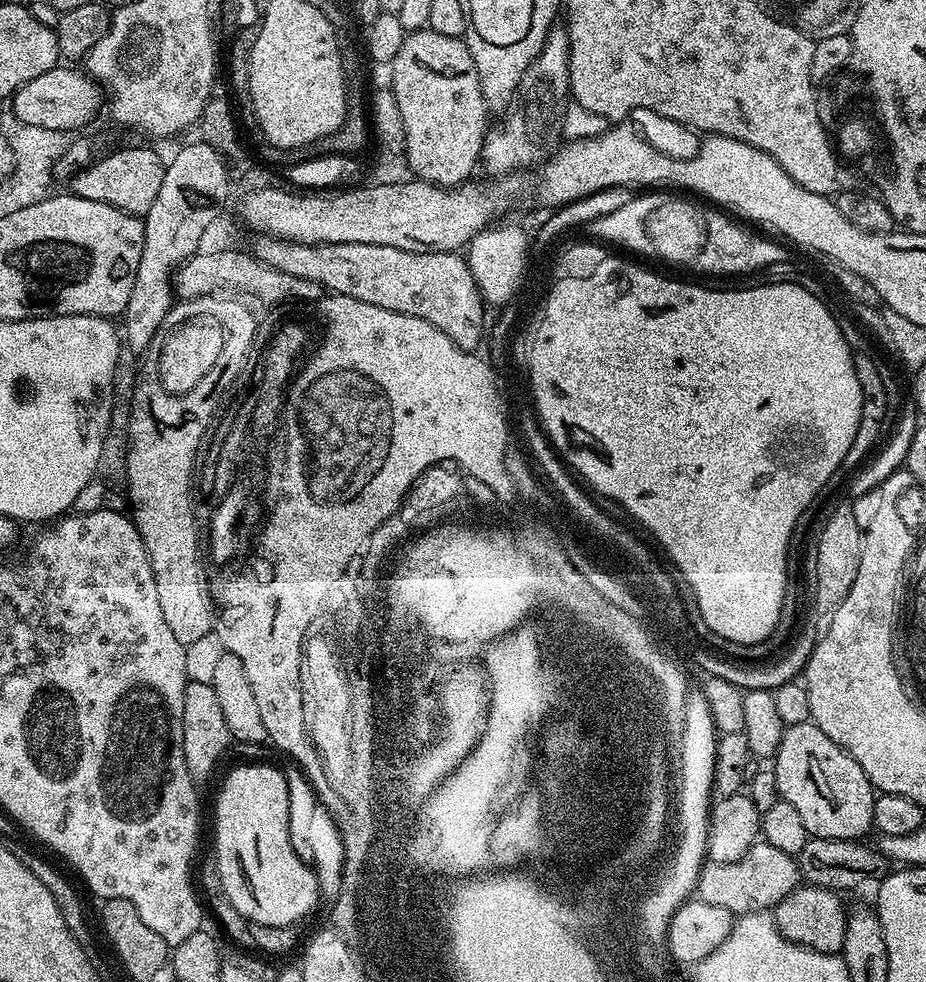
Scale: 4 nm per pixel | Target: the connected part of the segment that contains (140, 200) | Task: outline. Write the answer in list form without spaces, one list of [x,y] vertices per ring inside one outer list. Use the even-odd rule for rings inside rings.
[[[124,148],[121,152],[112,150],[100,161],[76,173],[70,180],[71,191],[82,198],[106,202],[129,214],[143,214],[150,210],[154,198],[158,198],[165,167],[165,161],[160,161],[159,154],[148,148]]]

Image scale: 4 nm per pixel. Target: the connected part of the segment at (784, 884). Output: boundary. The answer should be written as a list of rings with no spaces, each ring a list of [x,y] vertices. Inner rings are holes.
[[[763,842],[753,844],[738,862],[705,863],[700,870],[695,895],[710,906],[722,906],[722,910],[733,914],[764,912],[775,909],[782,898],[801,887],[802,877],[796,858]]]

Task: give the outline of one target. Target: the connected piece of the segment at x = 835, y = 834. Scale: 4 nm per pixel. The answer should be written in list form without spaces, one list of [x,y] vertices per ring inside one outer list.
[[[811,722],[798,726],[787,726],[784,729],[784,737],[778,746],[774,757],[774,771],[776,773],[776,791],[779,799],[790,802],[794,810],[802,817],[802,823],[806,826],[809,837],[817,836],[827,840],[860,840],[867,834],[868,828],[873,827],[874,802],[878,792],[866,778],[862,766],[850,758],[822,730]]]

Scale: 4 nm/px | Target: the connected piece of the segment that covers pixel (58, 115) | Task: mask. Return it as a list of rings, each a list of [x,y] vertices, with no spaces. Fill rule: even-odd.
[[[57,66],[38,74],[31,82],[26,82],[10,98],[10,112],[29,126],[44,127],[75,133],[76,128],[84,128],[102,108],[102,92],[87,72],[76,66]],[[77,68],[77,69],[76,69]],[[101,100],[101,104],[100,104]]]

